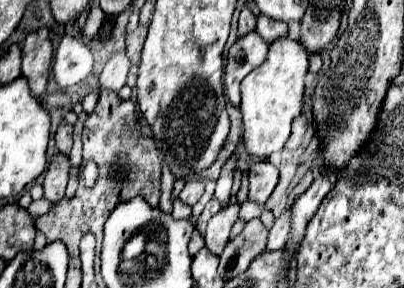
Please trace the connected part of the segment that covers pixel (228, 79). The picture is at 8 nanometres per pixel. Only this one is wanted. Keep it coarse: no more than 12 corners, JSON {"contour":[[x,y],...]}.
{"contour":[[257,31],[229,49],[225,89],[239,107],[241,79],[265,61],[269,43]]}

